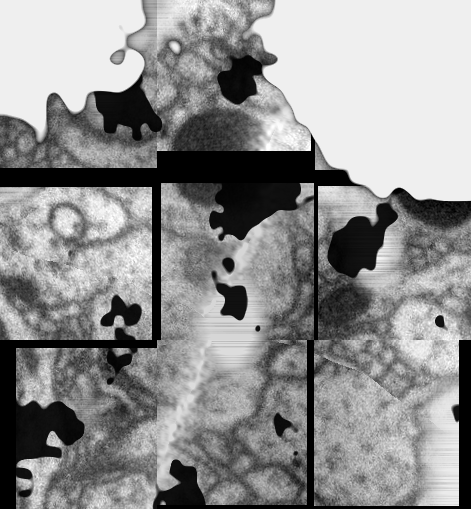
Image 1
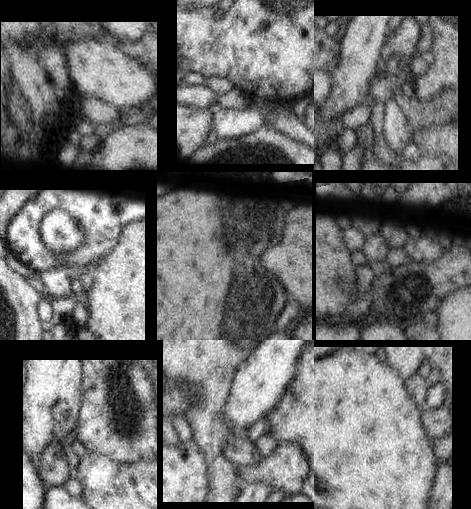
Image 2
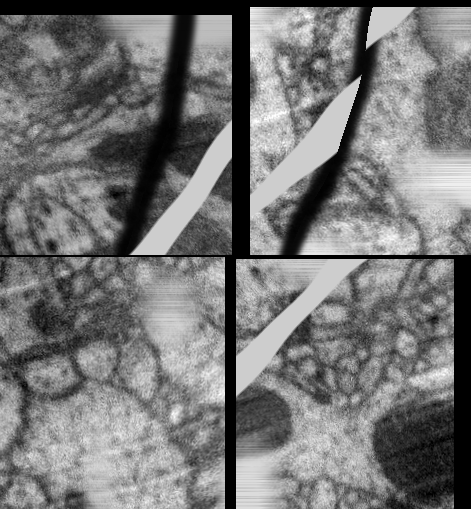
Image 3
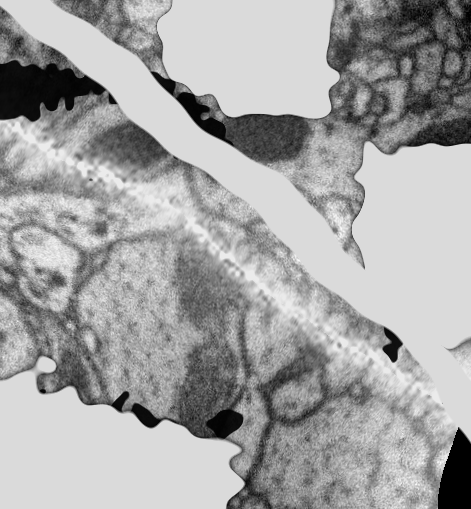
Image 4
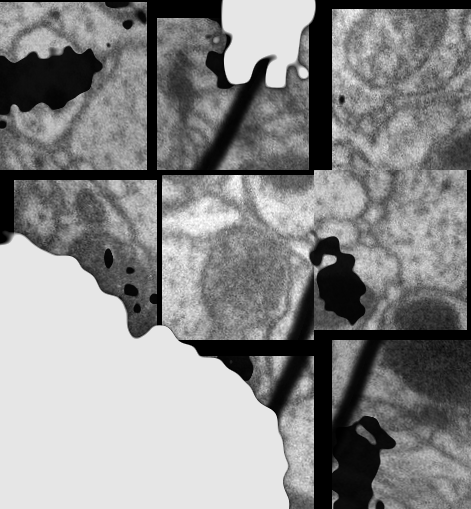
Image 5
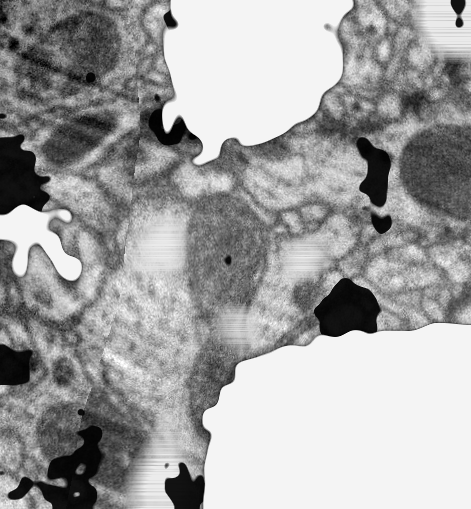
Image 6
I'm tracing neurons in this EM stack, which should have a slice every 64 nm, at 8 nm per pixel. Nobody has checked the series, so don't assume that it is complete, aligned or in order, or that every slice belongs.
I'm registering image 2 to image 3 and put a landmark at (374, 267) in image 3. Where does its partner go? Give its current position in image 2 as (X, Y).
(359, 28)

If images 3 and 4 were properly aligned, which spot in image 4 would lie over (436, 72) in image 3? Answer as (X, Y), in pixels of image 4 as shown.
(201, 339)

